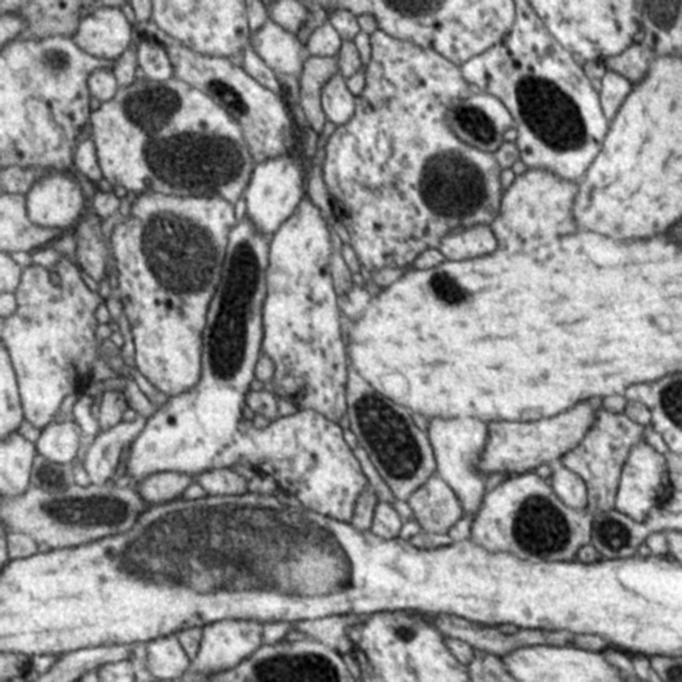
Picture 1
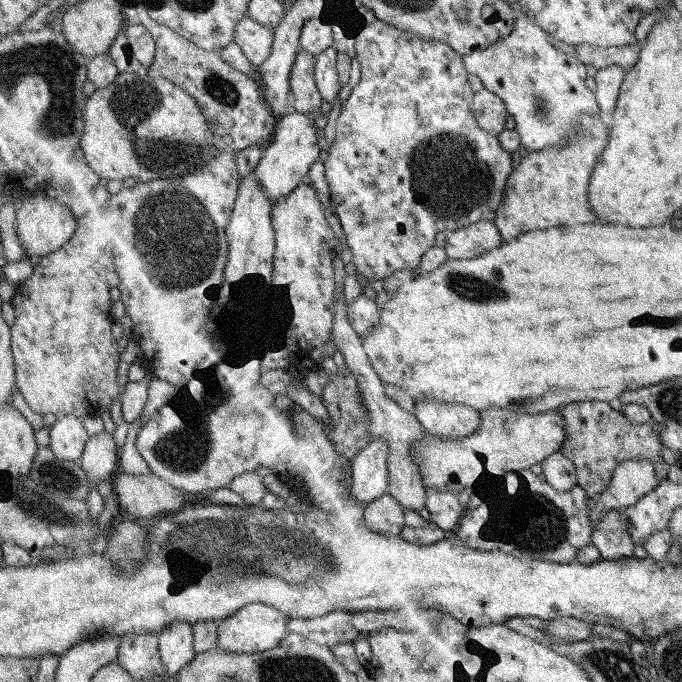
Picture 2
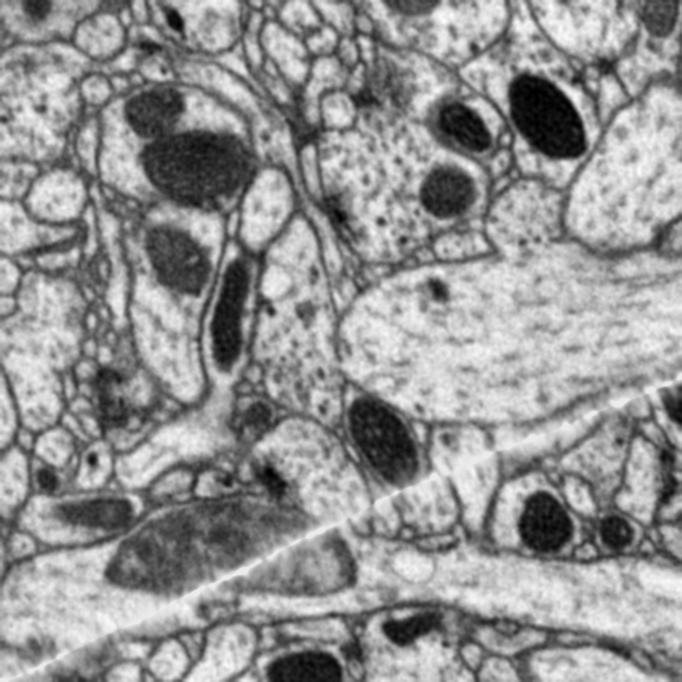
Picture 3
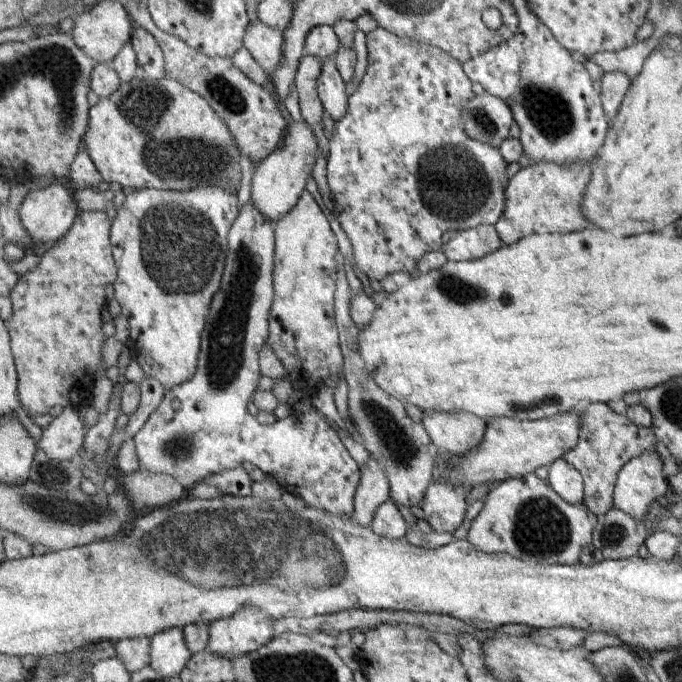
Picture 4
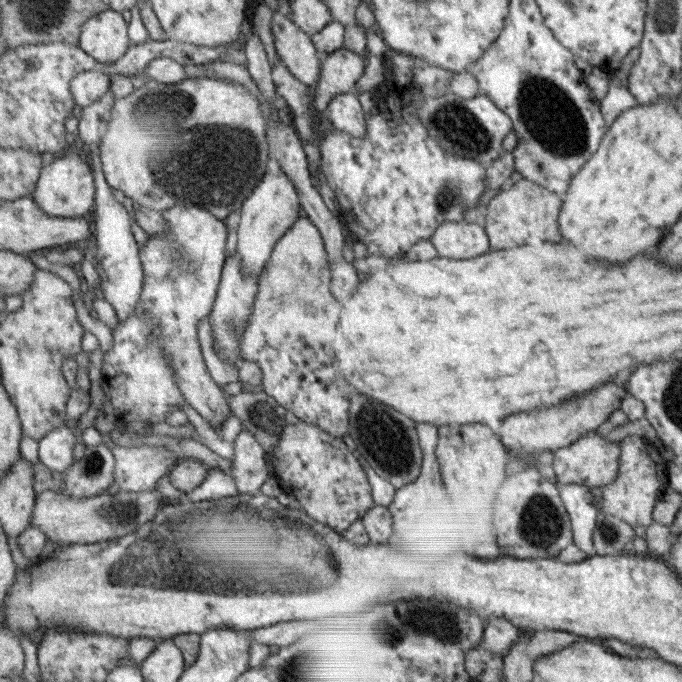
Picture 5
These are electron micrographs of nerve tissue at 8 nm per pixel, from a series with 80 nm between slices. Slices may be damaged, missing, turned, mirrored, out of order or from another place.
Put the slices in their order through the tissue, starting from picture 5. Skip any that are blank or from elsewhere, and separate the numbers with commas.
5, 3, 1, 4, 2

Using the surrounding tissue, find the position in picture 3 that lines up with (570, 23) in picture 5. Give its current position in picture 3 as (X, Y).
(566, 25)

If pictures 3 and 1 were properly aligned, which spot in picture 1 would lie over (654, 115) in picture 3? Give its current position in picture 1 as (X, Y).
(658, 113)

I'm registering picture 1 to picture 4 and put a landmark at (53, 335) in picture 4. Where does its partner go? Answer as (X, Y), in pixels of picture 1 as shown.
(53, 335)

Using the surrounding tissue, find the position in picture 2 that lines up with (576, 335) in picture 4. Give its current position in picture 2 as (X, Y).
(572, 331)

